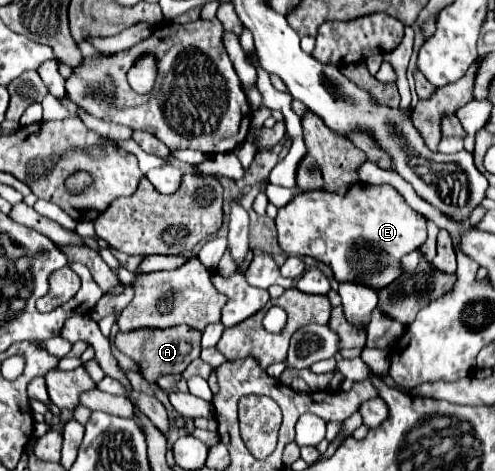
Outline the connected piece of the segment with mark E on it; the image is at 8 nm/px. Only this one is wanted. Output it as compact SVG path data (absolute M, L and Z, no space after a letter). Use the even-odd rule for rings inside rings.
M353 184L345 196L327 192L327 190L315 190L305 192L301 196L295 196L287 206L279 208L279 214L275 218L277 232L279 232L279 246L291 254L291 256L311 256L315 260L325 262L331 266L337 282L365 282L373 286L375 290L381 290L395 282L403 270L401 270L401 258L417 248L423 246L427 240L427 220L415 212L405 198L389 184Z

